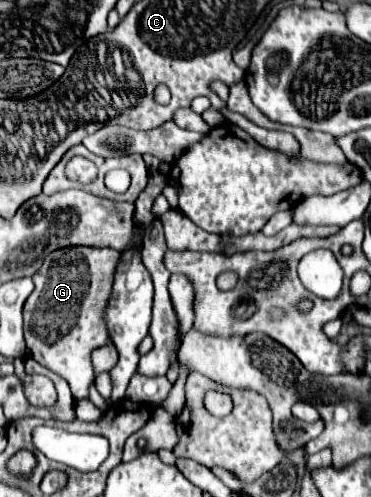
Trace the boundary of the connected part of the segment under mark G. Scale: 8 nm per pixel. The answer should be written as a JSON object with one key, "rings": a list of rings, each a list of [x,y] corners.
{"rings":[[[70,246],[56,250],[46,256],[42,268],[32,276],[36,288],[24,304],[24,336],[26,336],[26,356],[32,356],[38,364],[62,376],[76,400],[86,400],[90,396],[90,386],[94,384],[92,350],[102,348],[110,336],[104,324],[104,310],[112,294],[112,280],[116,274],[116,264],[120,262],[120,252],[110,248],[88,248]]]}

